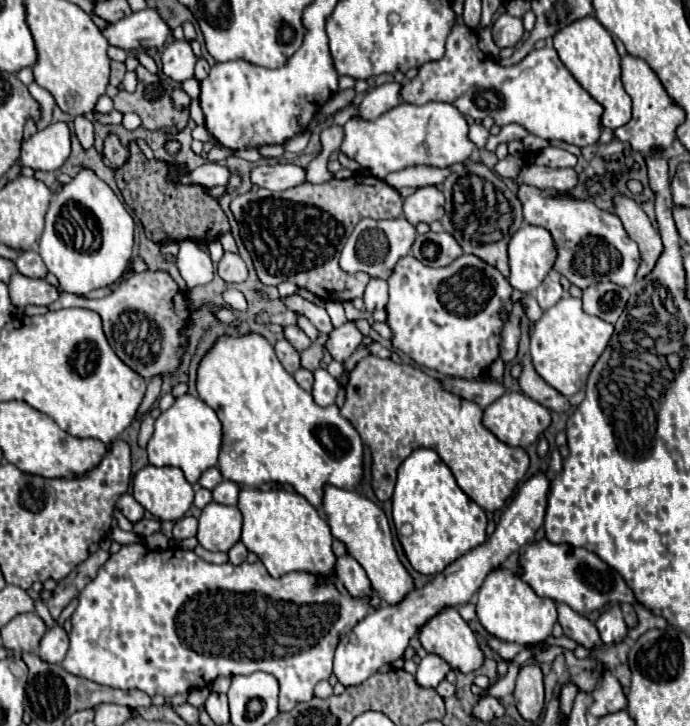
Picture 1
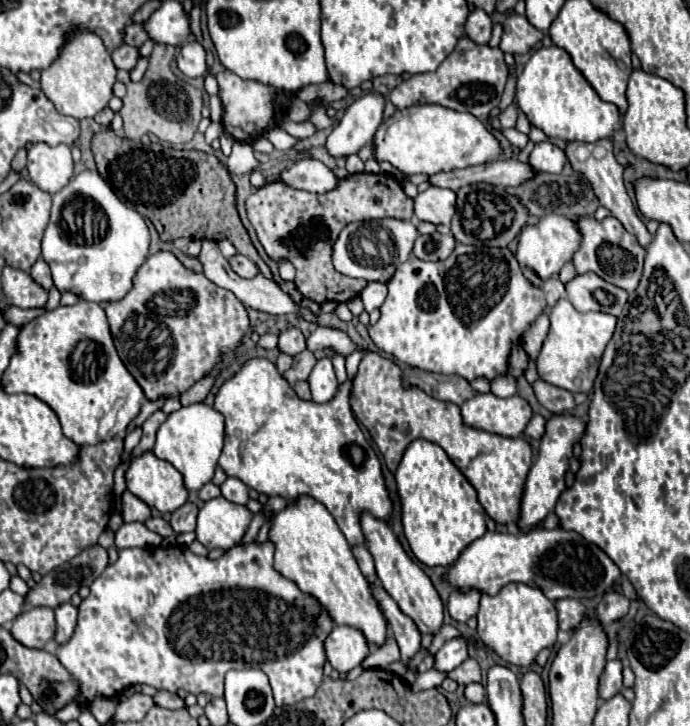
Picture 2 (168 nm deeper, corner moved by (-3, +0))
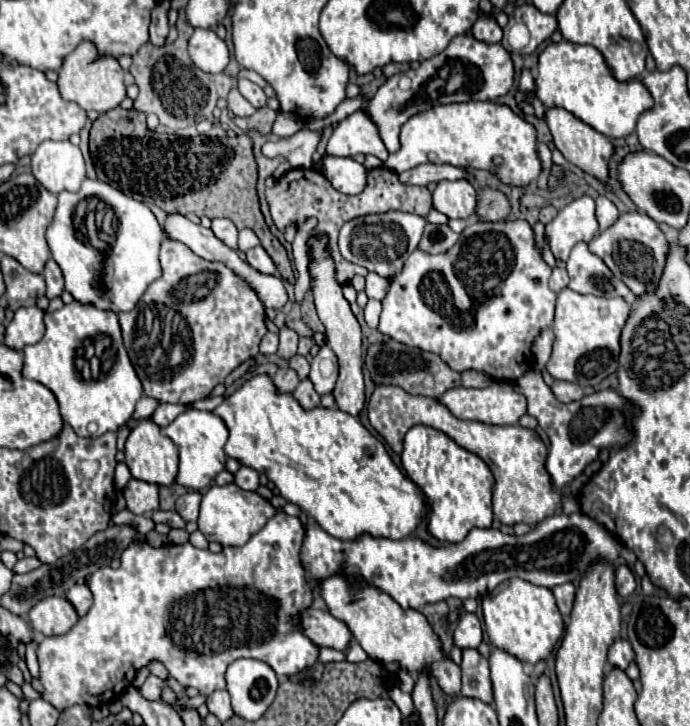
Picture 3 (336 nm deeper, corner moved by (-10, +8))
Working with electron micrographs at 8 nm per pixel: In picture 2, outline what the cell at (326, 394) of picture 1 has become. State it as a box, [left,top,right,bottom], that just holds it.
[307,358,339,404]

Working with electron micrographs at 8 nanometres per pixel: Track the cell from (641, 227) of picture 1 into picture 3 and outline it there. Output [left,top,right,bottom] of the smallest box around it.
[544,106,614,182]

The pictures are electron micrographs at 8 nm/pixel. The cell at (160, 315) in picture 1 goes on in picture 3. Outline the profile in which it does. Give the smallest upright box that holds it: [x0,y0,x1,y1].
[118,240,268,404]

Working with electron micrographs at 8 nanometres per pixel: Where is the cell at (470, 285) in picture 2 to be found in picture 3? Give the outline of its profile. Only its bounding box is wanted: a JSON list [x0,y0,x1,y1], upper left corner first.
[378,220,556,382]

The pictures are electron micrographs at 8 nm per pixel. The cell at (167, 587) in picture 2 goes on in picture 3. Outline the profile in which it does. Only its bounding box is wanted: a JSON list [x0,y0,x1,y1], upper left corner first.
[36,512,318,710]

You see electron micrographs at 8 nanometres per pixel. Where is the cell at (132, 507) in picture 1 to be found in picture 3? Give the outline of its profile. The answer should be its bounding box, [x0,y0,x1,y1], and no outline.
[124,478,158,516]

